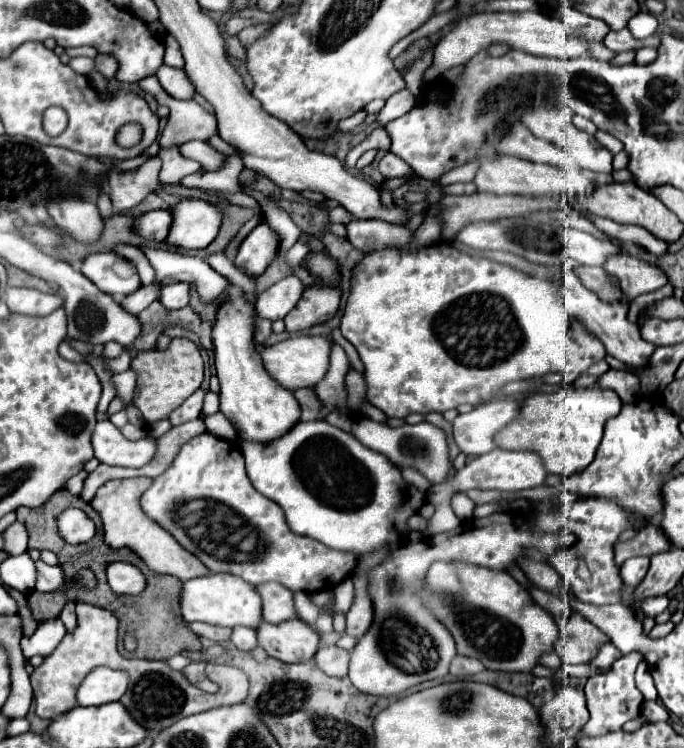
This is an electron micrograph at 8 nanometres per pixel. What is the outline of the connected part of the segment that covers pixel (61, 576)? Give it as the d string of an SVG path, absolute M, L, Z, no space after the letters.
M37 561L37 567L39 567L39 577L37 577L37 591L45 591L45 593L51 593L51 591L59 591L63 585L65 585L65 571L55 565L47 565L43 561Z

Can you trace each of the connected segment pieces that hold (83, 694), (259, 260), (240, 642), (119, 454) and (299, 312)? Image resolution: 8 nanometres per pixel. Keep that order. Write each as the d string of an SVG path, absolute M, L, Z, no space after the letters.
M99 667L91 671L77 691L77 701L83 707L105 705L119 701L127 691L129 675L125 671L113 671L109 667Z
M259 223L241 243L235 265L247 269L253 275L261 275L277 257L279 245L279 235L267 223Z
M235 627L231 641L239 651L253 651L255 647L259 647L257 633L255 629L249 629L249 627Z
M101 421L93 433L93 449L101 463L143 467L155 457L155 437L147 435L139 441L129 441L111 421Z
M325 285L305 287L297 305L283 319L287 331L295 333L331 319L339 309L339 297L341 291L337 287L325 287Z

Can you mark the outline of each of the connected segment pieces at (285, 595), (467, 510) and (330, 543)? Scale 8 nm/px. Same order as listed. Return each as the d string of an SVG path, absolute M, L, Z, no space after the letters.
M263 583L257 589L263 599L263 619L267 623L279 625L283 621L299 619L293 603L293 593L287 587L279 583Z
M455 493L451 499L451 507L459 519L471 519L475 503L465 493Z
M299 421L285 435L269 443L255 443L247 439L239 439L237 443L245 457L247 477L251 479L253 487L285 511L289 529L293 533L317 539L331 549L365 555L383 547L383 543L401 545L407 539L403 535L411 533L407 519L415 515L427 501L425 493L413 485L399 485L399 469L391 465L387 457L367 449L351 433L331 427L327 421Z

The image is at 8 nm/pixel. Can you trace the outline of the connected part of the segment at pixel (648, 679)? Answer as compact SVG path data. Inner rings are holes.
M643 661L639 663L639 667L635 671L635 681L637 681L637 689L643 693L645 699L653 699L653 701L657 699L657 689L653 685L653 677L647 669L647 663L643 663Z

